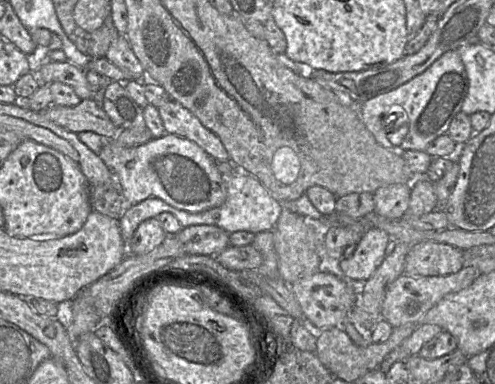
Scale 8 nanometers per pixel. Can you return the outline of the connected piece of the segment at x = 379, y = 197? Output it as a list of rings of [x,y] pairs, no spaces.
[[[393,184],[374,192],[374,212],[391,220],[402,219],[410,202],[411,184]]]

